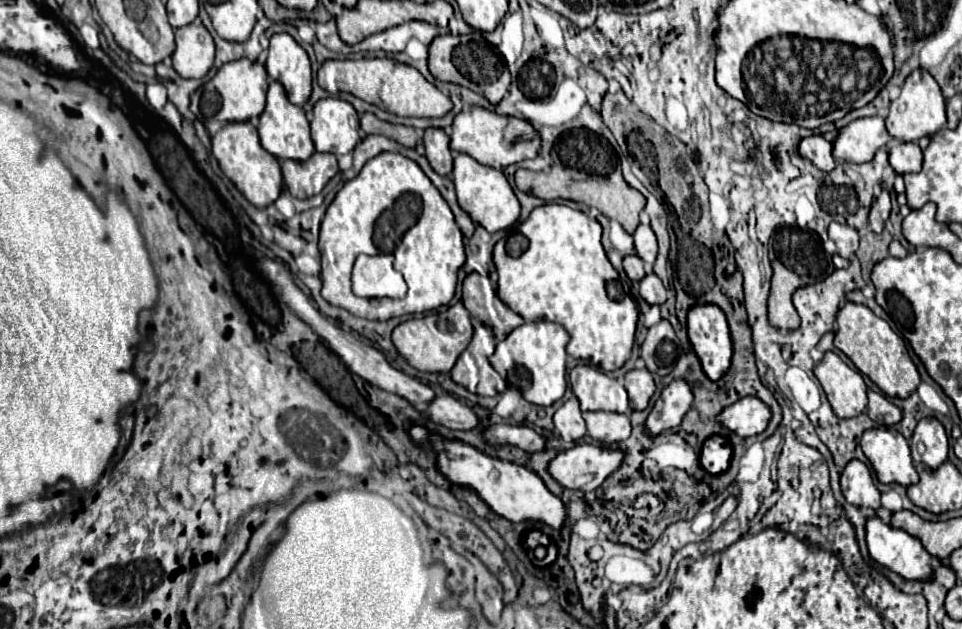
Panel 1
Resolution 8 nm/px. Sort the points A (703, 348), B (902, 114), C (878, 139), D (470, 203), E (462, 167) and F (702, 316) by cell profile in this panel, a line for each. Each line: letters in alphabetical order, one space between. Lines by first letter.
A F
B
C
D E

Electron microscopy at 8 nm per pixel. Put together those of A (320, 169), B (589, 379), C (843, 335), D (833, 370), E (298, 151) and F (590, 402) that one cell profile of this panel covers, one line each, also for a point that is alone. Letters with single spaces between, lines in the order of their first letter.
A
B F
C
D
E

